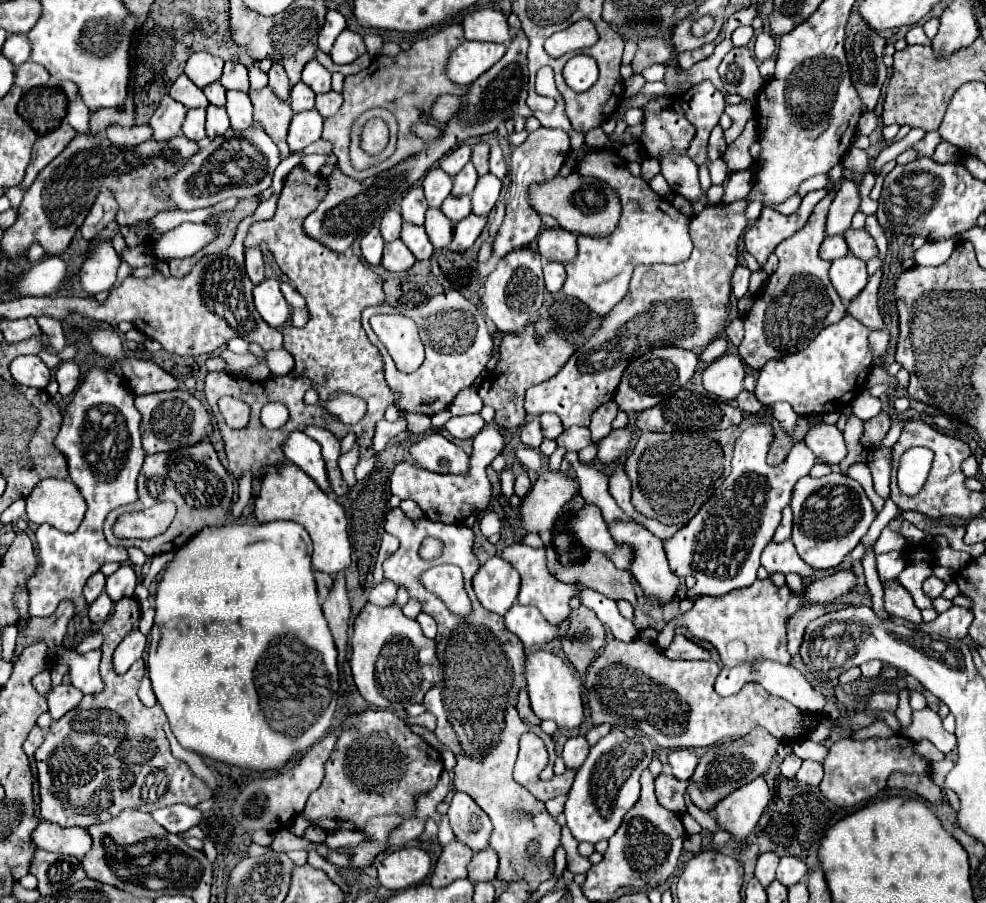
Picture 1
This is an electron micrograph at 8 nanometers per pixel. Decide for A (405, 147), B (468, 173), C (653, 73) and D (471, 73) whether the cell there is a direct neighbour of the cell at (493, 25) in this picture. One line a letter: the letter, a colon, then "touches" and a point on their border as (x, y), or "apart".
A: touches (463, 31)
B: apart
C: apart
D: touches (486, 41)

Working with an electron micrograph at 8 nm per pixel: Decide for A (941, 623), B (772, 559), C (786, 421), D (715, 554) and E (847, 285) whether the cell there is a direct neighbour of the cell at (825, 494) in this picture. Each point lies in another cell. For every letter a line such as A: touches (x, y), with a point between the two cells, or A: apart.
A: apart
B: touches (802, 558)
C: apart
D: touches (793, 485)
E: apart

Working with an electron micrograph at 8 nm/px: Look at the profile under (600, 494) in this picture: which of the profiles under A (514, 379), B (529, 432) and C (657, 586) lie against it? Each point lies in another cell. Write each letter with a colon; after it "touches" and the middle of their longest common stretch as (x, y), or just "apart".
A: apart
B: apart
C: touches (618, 519)

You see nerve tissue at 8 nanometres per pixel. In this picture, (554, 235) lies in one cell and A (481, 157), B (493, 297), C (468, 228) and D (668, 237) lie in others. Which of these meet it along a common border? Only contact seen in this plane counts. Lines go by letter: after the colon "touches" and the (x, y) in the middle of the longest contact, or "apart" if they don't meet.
A: apart
B: touches (540, 255)
C: apart
D: touches (576, 251)

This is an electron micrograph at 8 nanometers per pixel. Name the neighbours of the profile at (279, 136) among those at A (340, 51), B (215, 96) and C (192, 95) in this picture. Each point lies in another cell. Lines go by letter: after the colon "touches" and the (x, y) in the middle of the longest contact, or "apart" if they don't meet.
A: apart
B: apart
C: apart

